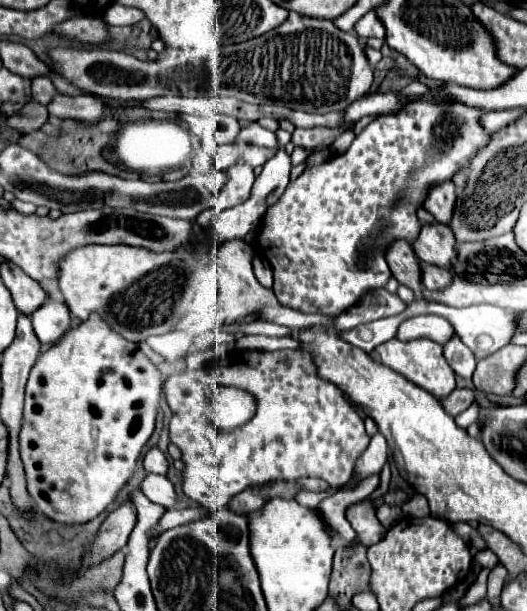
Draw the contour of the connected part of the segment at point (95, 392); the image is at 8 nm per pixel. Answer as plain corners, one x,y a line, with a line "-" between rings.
92,313
86,321
80,321
78,327
66,331
54,345
50,345
46,351
40,353
38,361
34,363
34,367
30,371
30,379
28,379
28,385
26,385
24,417
22,417
22,427
20,427
20,435
18,435
18,439
20,439
20,459
22,459
22,465
24,465
28,491
32,495
32,499
36,501
38,511
42,511
46,517
60,521
60,523
86,523
86,521
94,519
96,515
100,515
118,497
120,489
134,475
140,453
142,453
144,445
148,443
152,431
154,431
156,413
158,413
158,405
160,405
160,399
162,399
162,383
164,381
162,381
158,367
140,351
140,347
136,343
130,343
128,339
124,339
120,333
116,333
98,313

